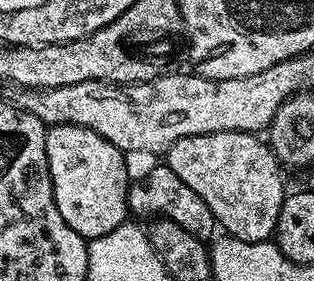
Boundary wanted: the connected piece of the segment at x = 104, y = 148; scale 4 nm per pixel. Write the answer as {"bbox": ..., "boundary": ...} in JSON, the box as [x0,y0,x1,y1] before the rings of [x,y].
{"bbox":[45,124,131,241],"boundary":[[[74,124],[52,125],[45,134],[45,149],[55,206],[59,206],[59,214],[63,214],[63,222],[67,222],[71,230],[84,236],[86,241],[91,241],[103,234],[111,234],[111,230],[126,223],[128,216],[125,215],[131,212],[131,179],[129,180],[129,168],[125,165],[126,153],[120,152],[114,144],[107,142],[107,138],[95,134],[95,130],[87,130]]]}

